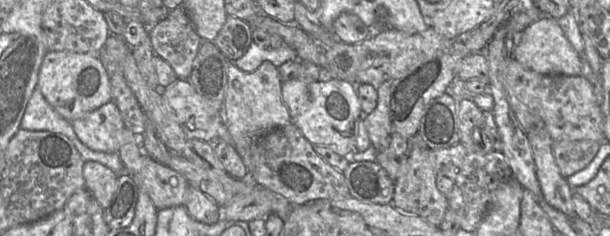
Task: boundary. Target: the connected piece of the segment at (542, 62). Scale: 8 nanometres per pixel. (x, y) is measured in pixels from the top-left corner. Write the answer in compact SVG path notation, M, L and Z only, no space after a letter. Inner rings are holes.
M541 16L522 32L510 56L524 67L544 75L575 76L582 73L581 57L571 46L557 20L547 16Z

